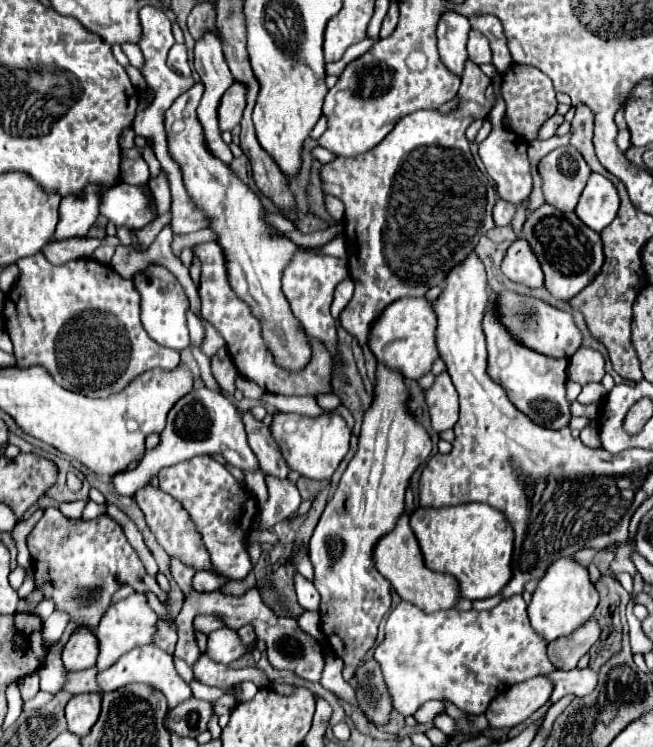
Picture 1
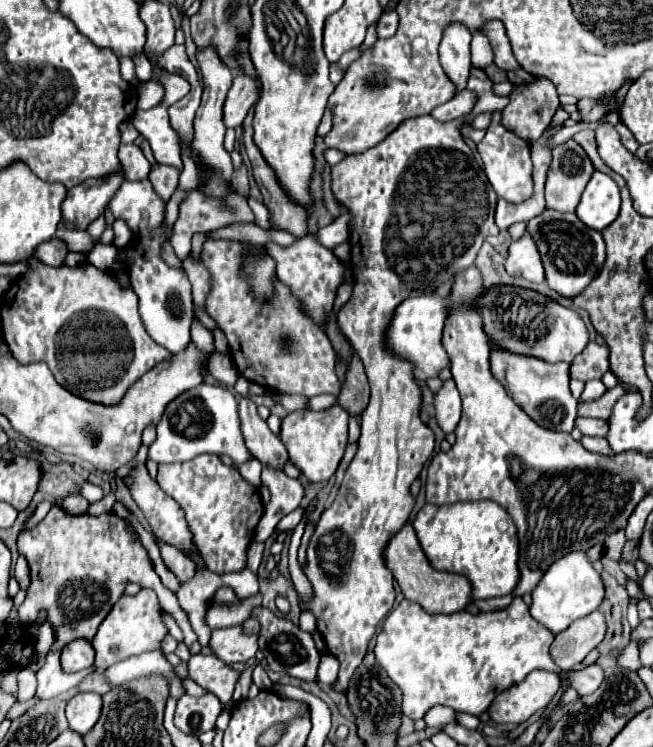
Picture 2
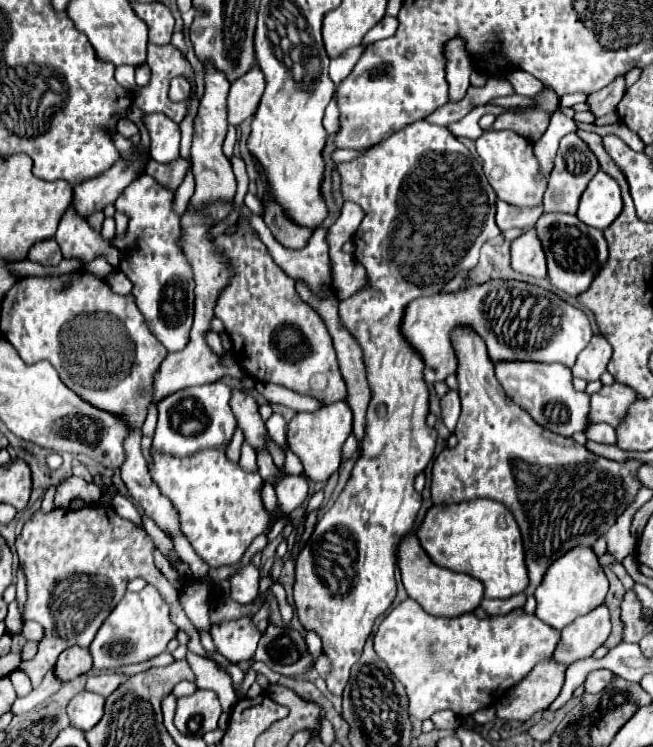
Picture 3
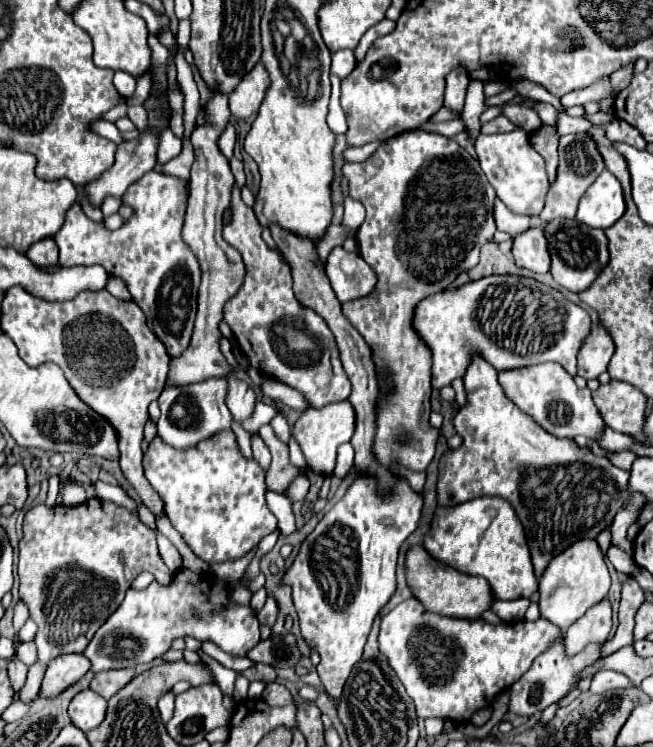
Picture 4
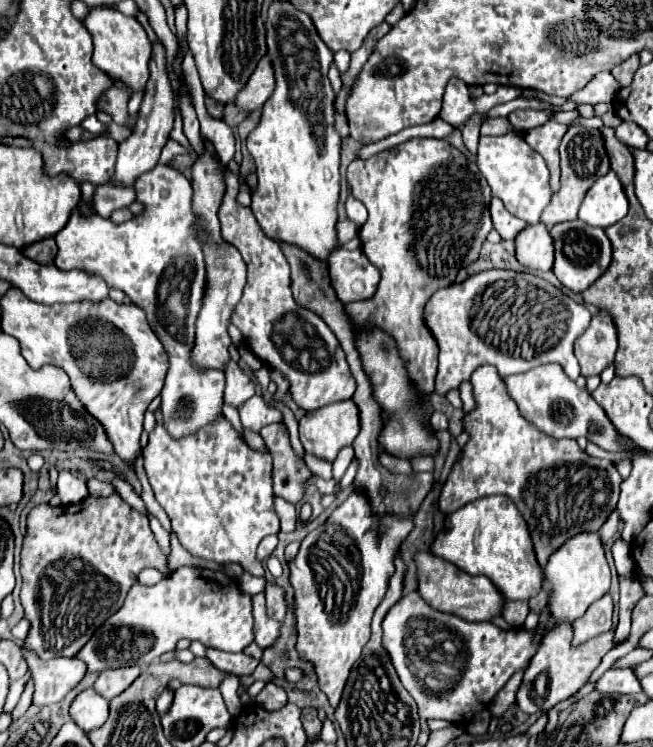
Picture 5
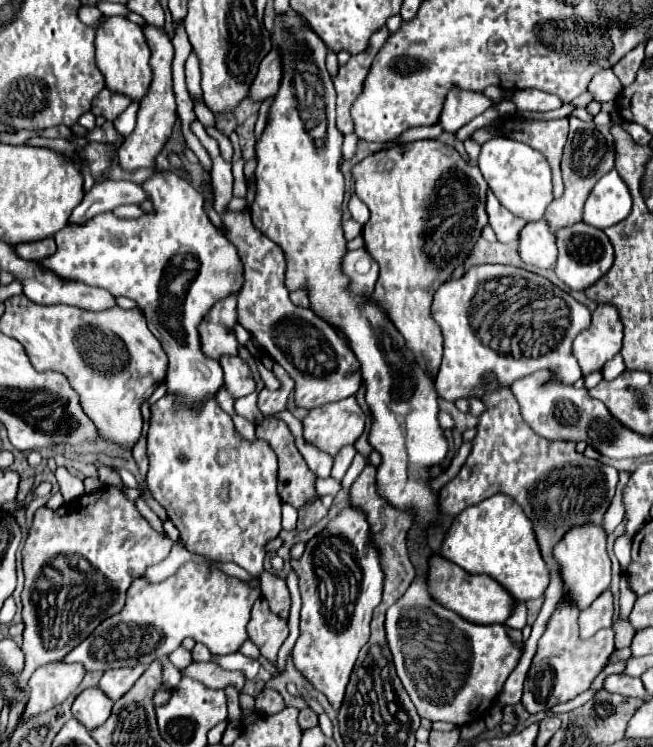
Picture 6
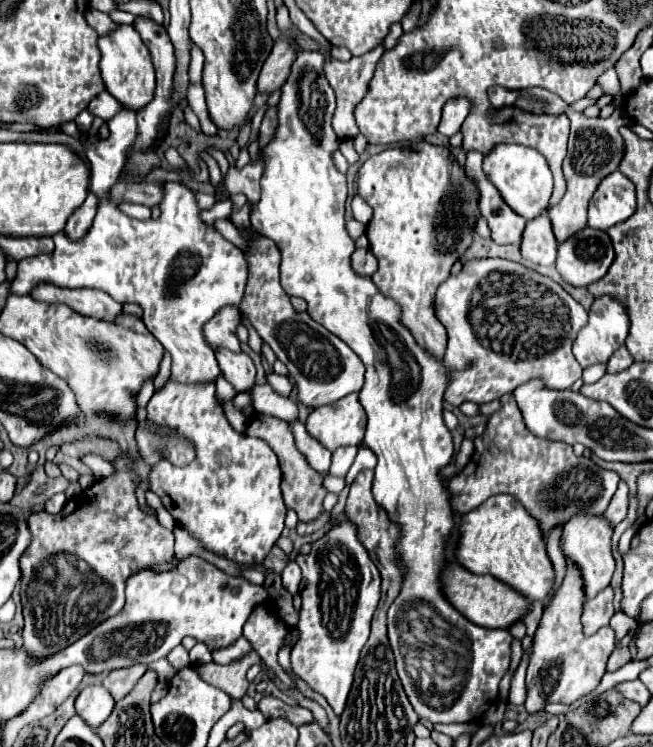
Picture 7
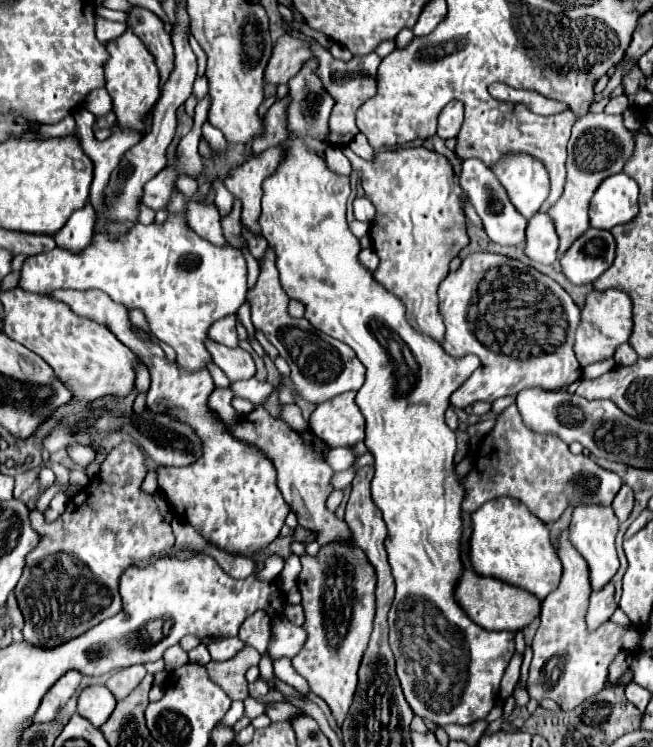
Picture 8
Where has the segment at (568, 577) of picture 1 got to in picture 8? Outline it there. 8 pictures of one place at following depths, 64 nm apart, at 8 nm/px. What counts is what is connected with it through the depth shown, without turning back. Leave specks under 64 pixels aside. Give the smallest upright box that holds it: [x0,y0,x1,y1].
[570,504,620,590]

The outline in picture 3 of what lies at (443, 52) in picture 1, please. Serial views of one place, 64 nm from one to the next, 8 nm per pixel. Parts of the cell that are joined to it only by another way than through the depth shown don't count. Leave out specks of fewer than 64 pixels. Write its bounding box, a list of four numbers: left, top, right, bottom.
[446,38,474,102]

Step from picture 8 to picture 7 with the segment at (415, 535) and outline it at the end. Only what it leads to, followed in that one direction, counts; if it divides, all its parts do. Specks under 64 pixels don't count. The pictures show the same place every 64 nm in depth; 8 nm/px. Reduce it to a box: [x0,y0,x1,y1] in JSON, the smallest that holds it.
[250,50,512,724]

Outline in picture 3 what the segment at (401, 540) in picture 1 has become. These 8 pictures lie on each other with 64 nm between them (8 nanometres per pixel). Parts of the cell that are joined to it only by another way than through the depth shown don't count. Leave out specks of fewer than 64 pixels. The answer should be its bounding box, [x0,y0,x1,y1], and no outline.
[398,534,484,616]

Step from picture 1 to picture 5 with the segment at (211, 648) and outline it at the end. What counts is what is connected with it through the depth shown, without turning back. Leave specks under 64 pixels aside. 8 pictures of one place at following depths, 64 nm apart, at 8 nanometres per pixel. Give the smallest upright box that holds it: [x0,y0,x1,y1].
[76,566,254,672]

